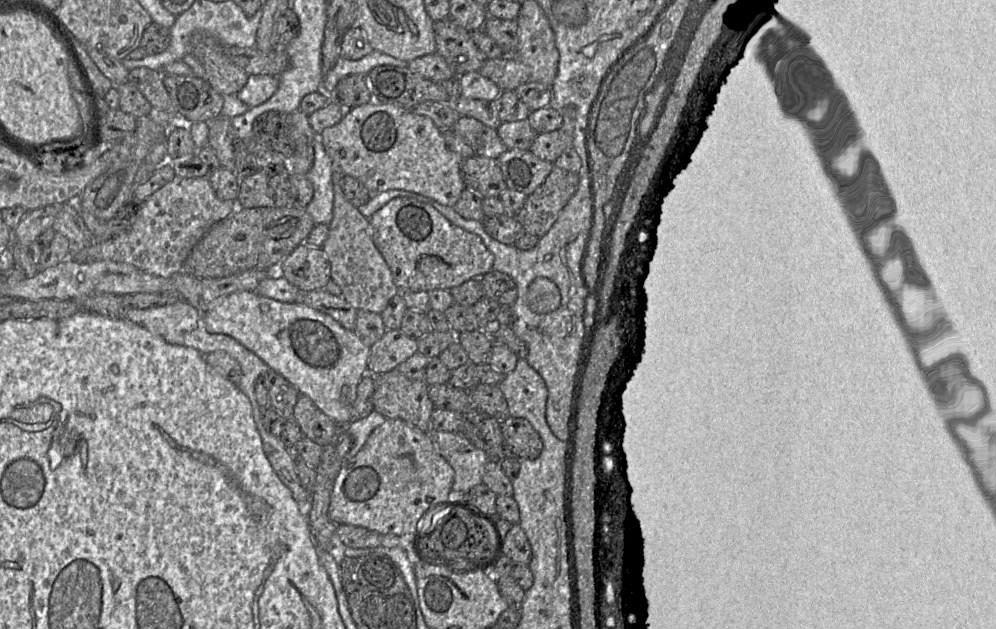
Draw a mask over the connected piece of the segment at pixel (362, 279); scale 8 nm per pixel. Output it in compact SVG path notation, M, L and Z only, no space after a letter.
M333 164L333 194L334 194L334 205L333 205L333 217L332 220L328 226L328 237L326 239L326 241L324 242L323 246L322 246L322 250L324 252L324 254L326 255L328 262L330 264L330 268L331 268L331 280L336 283L339 288L341 289L342 292L342 297L351 305L353 306L357 311L368 311L368 312L372 312L372 313L376 313L376 314L381 314L385 308L388 306L389 302L392 300L392 298L397 295L398 293L400 293L398 287L396 286L396 284L393 281L390 269L386 263L386 261L384 260L384 258L382 257L382 255L380 254L380 252L378 251L378 249L376 248L374 242L373 242L373 238L372 238L372 228L369 222L369 218L364 217L358 210L358 208L354 207L352 204L350 204L346 197L345 194L343 192L342 189L342 176L348 176L348 175L343 175L342 173L338 172L337 170L334 169L334 164Z

